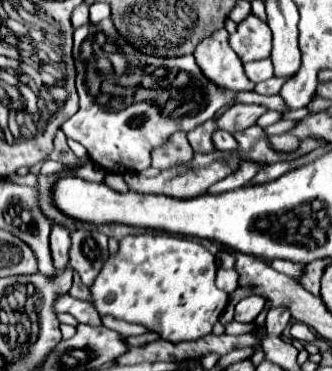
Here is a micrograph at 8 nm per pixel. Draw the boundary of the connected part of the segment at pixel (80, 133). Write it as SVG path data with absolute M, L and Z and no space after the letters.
M106 18L100 24L84 24L74 32L74 64L76 64L76 89L80 96L80 110L62 124L68 138L80 142L92 162L102 166L106 172L126 174L144 172L150 166L150 152L166 144L174 132L190 132L202 122L210 120L220 108L232 104L262 104L280 114L288 114L290 108L282 102L282 96L262 96L258 92L230 92L218 88L212 80L202 76L194 56L182 58L154 58L134 50L114 28L112 20Z

